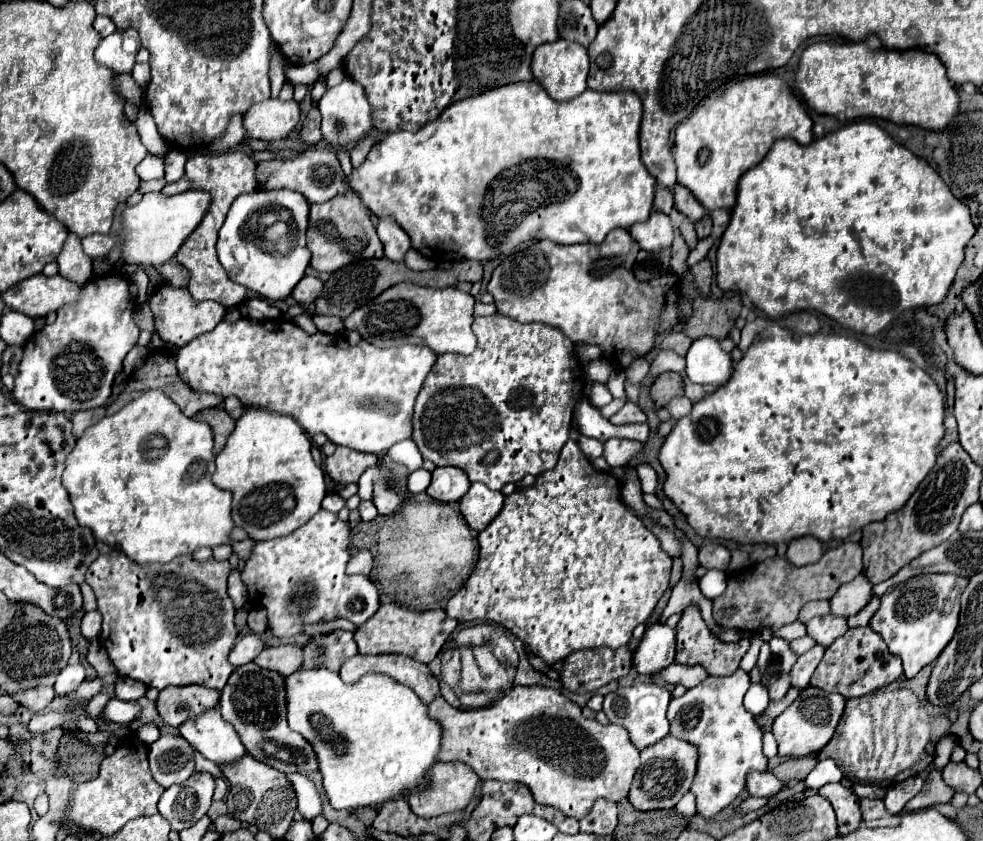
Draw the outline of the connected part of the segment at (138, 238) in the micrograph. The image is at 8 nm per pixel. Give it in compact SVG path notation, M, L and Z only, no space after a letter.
M191 190L191 192L181 192L175 196L165 196L163 192L149 192L143 196L143 200L137 206L127 206L121 214L121 228L117 234L93 234L81 240L83 252L91 260L107 258L111 248L121 246L121 260L125 264L133 266L159 266L167 260L171 260L179 246L187 240L187 236L197 228L197 224L203 220L205 212L209 210L209 200L207 192L201 190Z

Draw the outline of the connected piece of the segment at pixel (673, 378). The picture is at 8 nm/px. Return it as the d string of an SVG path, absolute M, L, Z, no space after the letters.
M663 372L651 386L651 396L659 406L665 406L671 398L681 394L683 394L683 378L677 372Z

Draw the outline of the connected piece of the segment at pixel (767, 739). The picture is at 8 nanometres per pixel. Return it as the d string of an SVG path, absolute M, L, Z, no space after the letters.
M763 732L763 752L765 752L765 756L767 758L773 758L773 756L777 756L777 742L775 742L775 738L773 738L773 734L771 732Z

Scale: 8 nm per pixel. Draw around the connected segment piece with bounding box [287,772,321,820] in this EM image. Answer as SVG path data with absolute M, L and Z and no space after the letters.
M289 772L287 778L291 780L291 784L295 788L297 808L303 814L303 818L313 820L315 816L319 816L321 814L321 798L319 798L319 792L315 790L315 786L311 784L311 780L297 772Z

